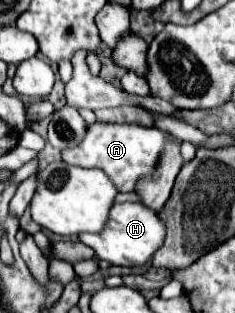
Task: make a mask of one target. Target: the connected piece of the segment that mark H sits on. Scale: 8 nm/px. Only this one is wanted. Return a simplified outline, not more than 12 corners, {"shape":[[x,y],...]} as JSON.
{"shape":[[115,203],[99,233],[79,241],[121,267],[147,263],[163,221],[141,203]]}

